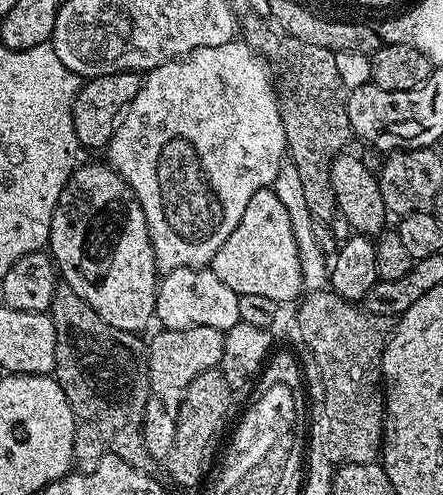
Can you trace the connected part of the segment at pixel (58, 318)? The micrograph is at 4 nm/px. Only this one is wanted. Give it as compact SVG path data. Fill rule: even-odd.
M65 284L54 287L54 299L49 311L52 324L56 328L56 360L52 376L64 388L64 396L68 396L70 406L74 409L75 419L96 424L100 428L100 436L106 441L106 449L120 460L132 464L138 470L146 470L151 465L150 453L144 448L142 425L144 424L144 408L148 404L150 391L150 373L146 356L148 353L144 342L137 333L128 330L117 330L112 324L104 324L96 312L72 288Z

